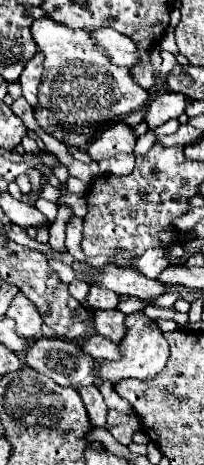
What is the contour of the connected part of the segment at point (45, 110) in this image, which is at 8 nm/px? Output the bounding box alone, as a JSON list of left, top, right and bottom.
[31,16,149,148]

